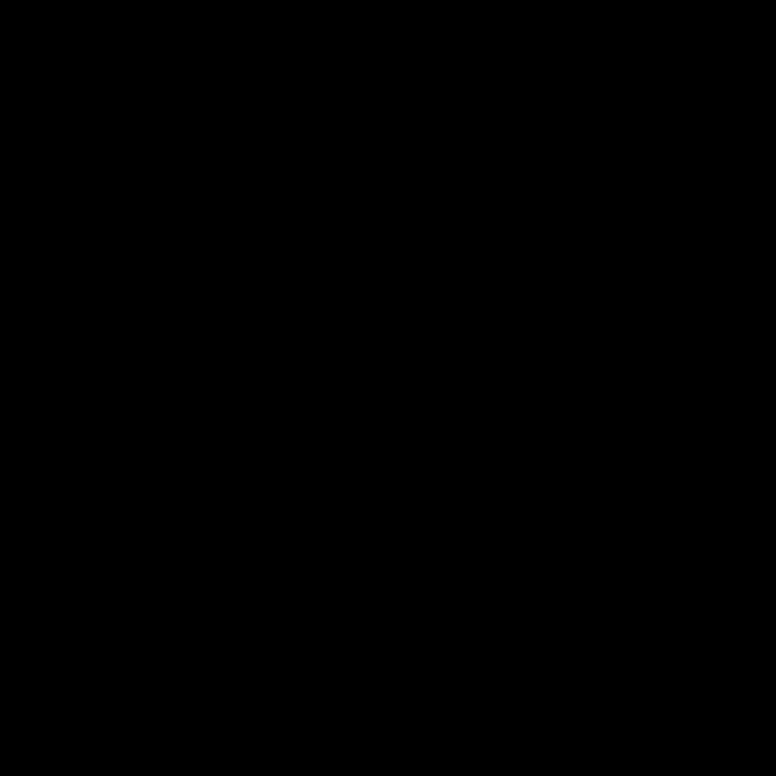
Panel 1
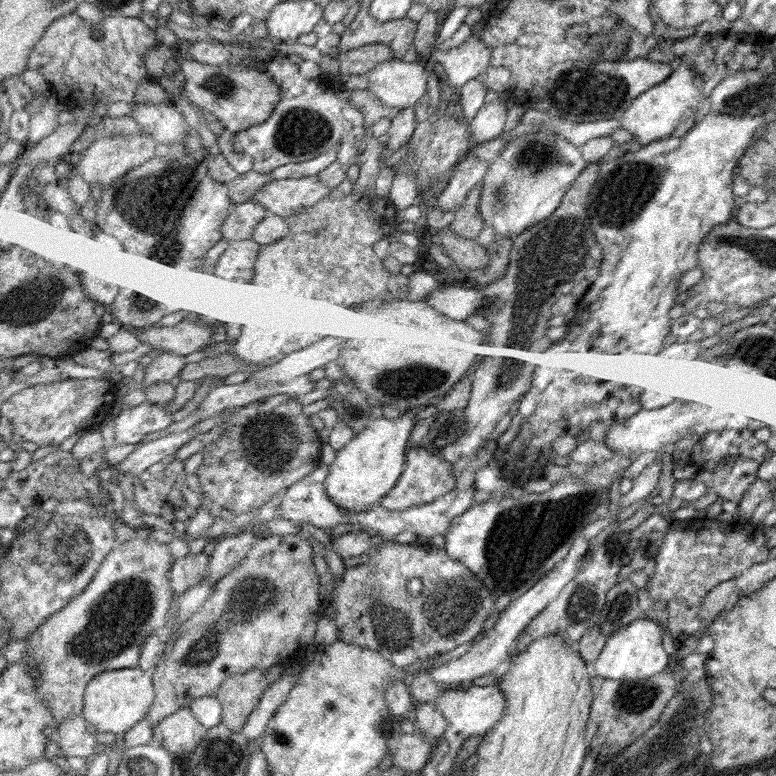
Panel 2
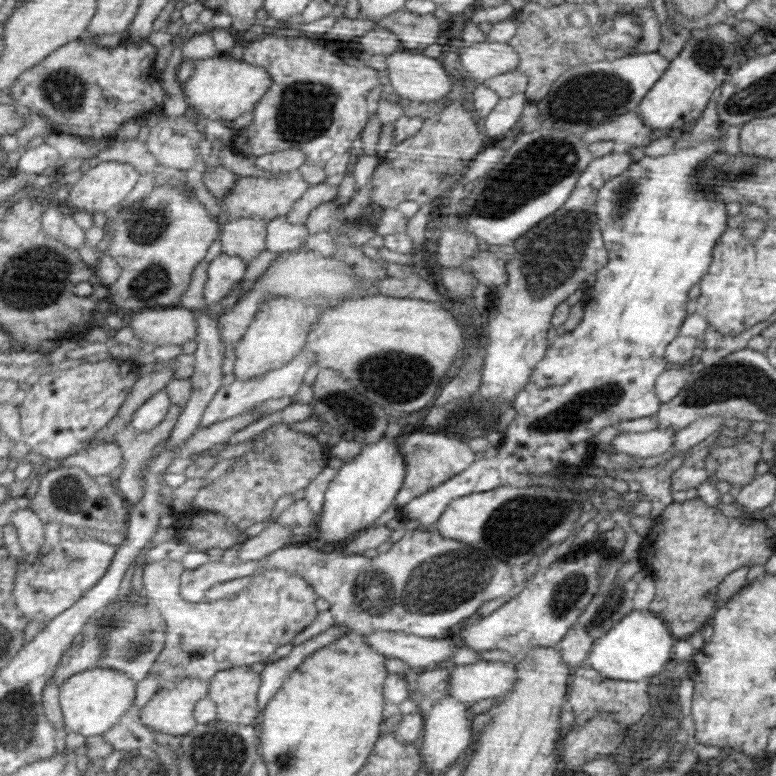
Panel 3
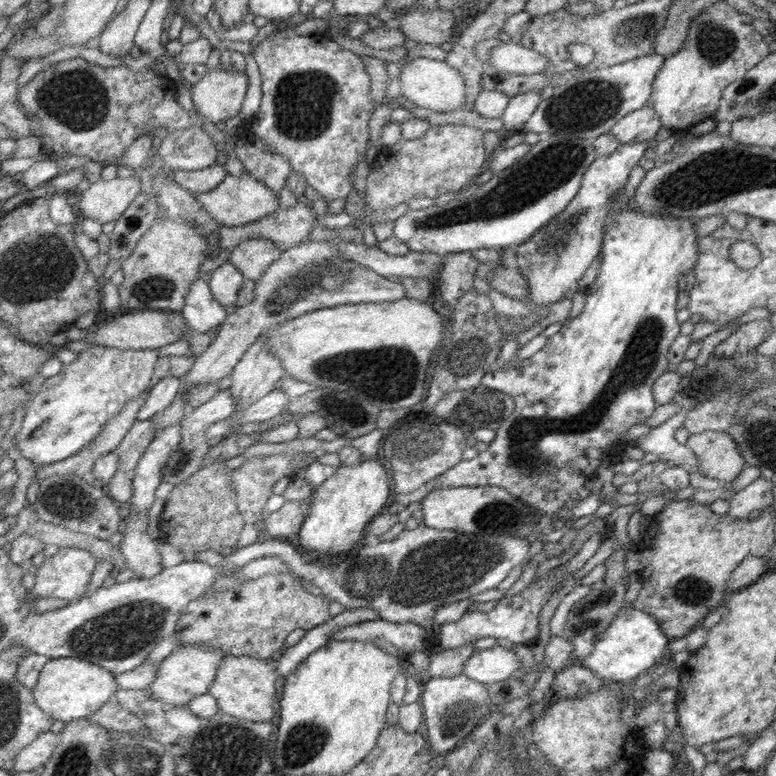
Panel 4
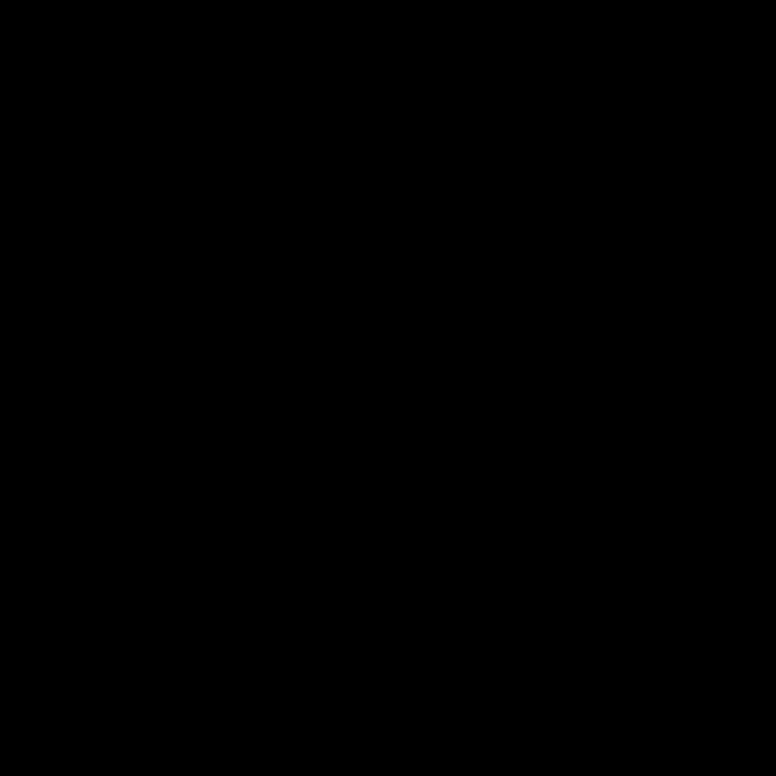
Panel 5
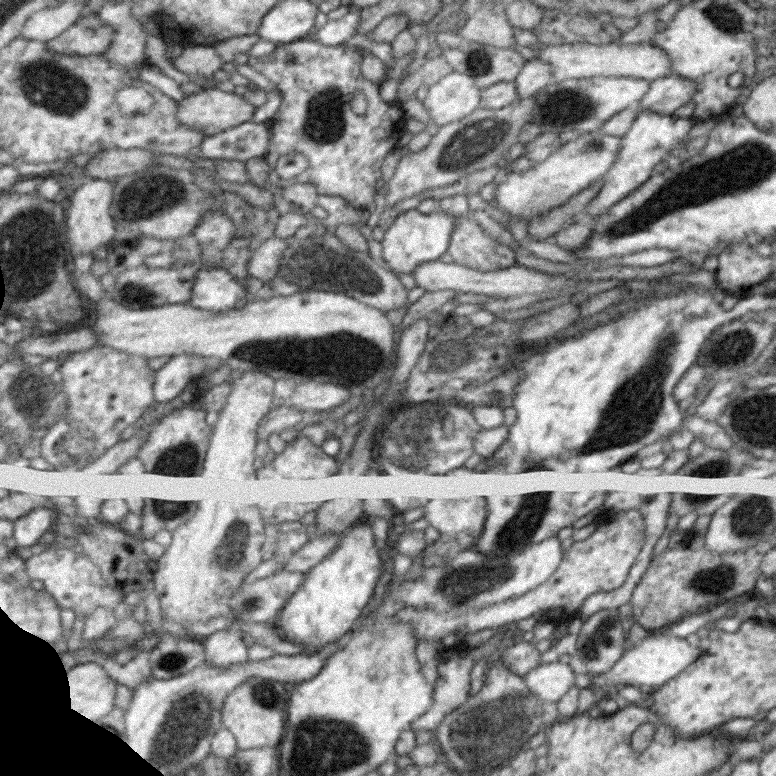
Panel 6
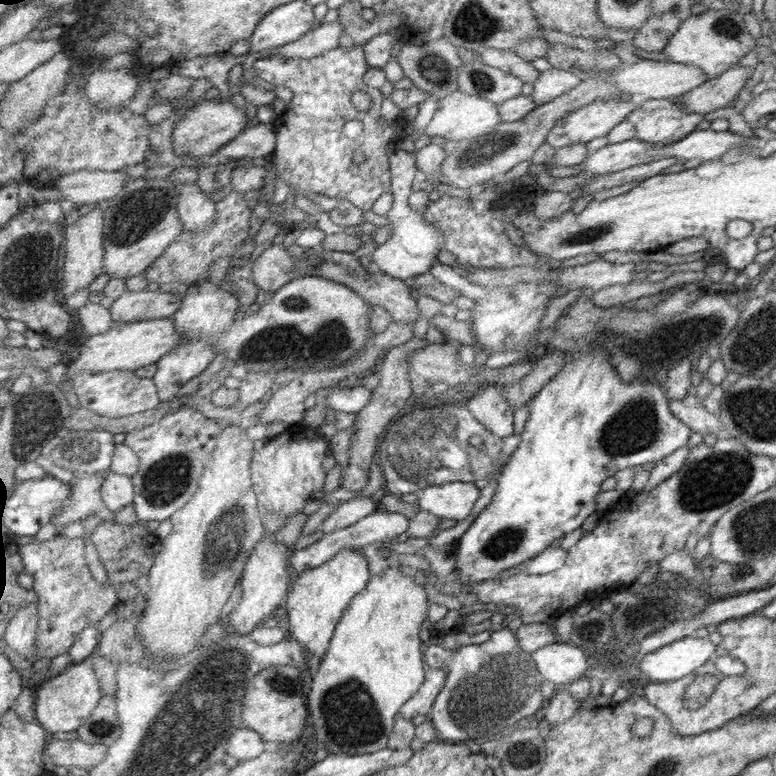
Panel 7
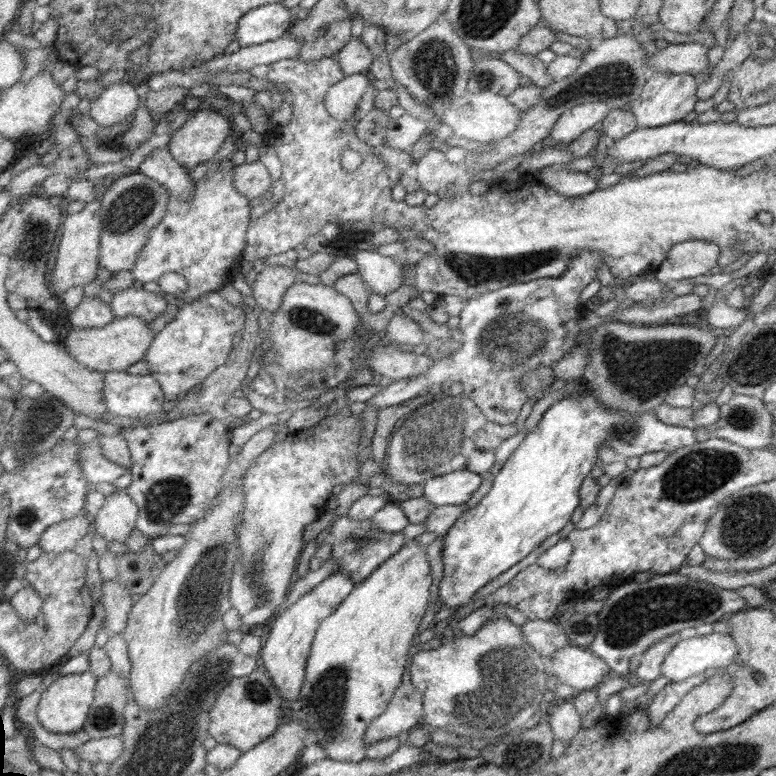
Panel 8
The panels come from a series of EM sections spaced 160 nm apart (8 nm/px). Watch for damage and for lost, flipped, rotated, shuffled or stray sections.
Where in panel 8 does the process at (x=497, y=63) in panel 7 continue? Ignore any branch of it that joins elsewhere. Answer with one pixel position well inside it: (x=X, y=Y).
(x=531, y=67)

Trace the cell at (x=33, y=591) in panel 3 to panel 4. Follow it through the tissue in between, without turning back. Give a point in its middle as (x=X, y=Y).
(x=65, y=575)

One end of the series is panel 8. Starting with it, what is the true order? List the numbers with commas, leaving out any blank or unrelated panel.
8, 7, 6, 4, 3, 2

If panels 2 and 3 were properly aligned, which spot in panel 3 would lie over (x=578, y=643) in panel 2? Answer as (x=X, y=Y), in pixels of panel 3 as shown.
(x=568, y=630)

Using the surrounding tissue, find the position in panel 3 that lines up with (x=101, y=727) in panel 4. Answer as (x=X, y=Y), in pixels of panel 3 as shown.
(x=118, y=741)

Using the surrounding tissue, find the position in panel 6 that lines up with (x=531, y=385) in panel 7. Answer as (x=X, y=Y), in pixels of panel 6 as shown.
(x=527, y=381)

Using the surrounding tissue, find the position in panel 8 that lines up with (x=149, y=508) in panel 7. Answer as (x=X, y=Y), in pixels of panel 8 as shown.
(x=153, y=517)

